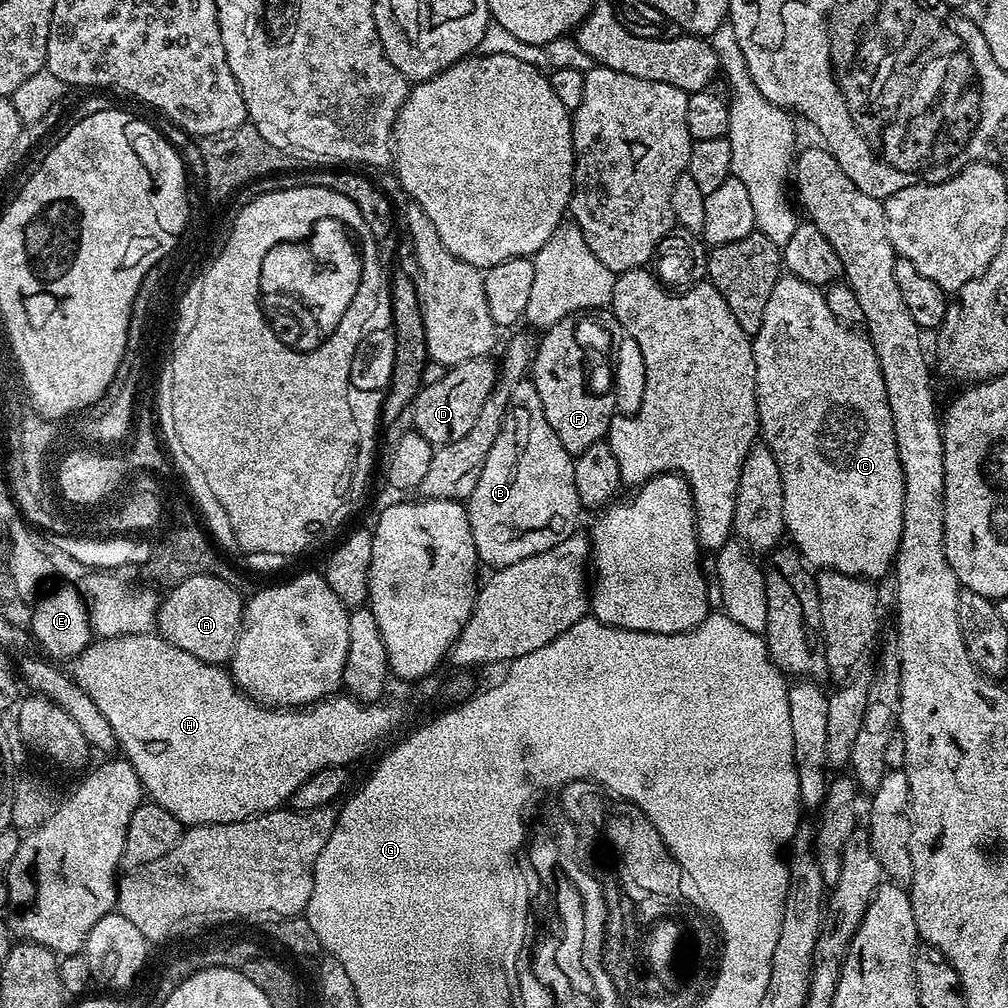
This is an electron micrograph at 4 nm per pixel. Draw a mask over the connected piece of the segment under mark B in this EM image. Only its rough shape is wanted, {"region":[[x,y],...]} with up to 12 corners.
{"region":[[531,379],[466,507],[479,563],[577,531],[574,456]]}

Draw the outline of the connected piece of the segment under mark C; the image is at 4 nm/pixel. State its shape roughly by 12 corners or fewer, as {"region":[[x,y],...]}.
{"region":[[791,274],[751,337],[784,526],[879,581],[904,479],[867,335]]}

